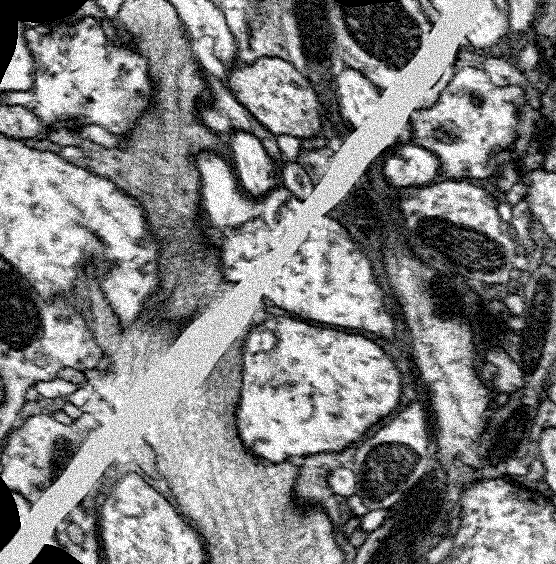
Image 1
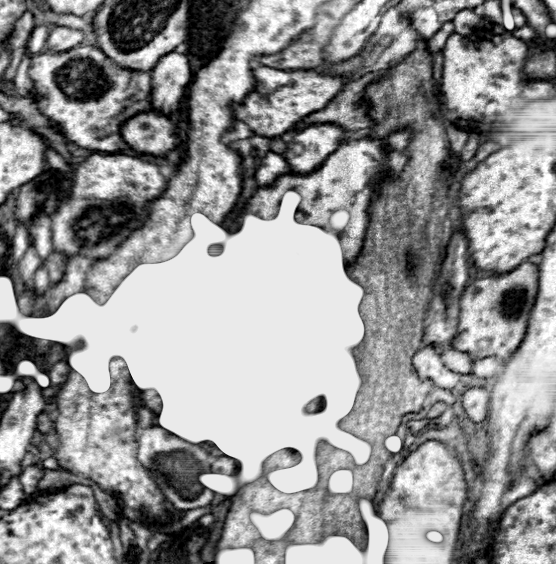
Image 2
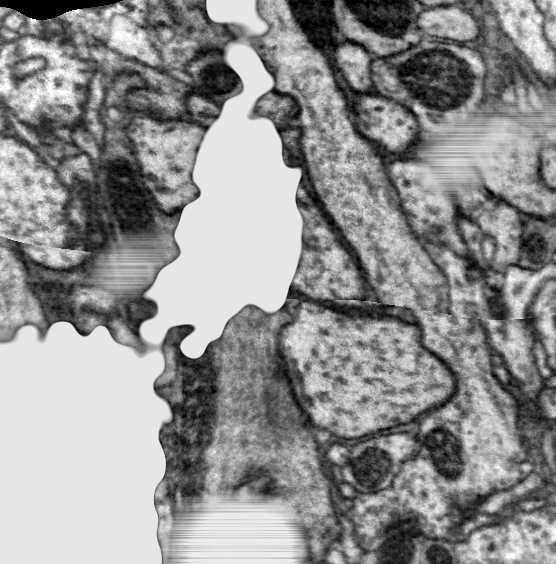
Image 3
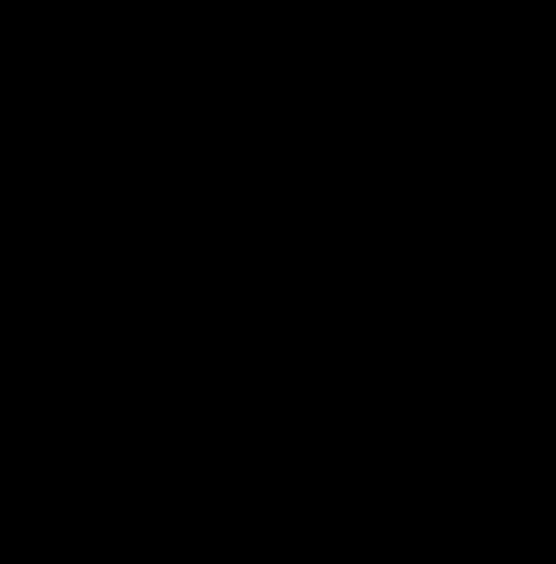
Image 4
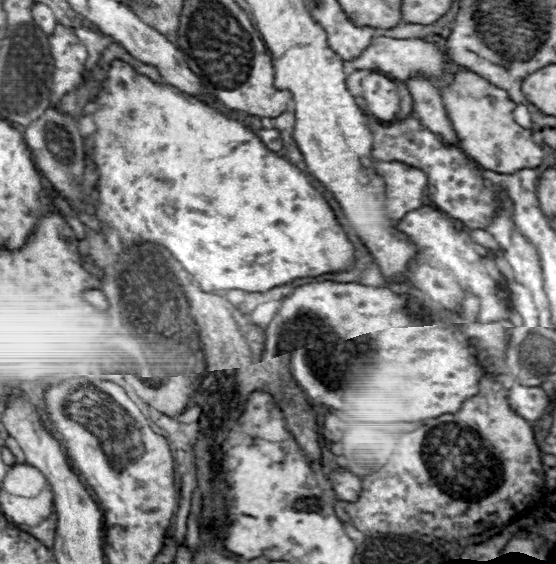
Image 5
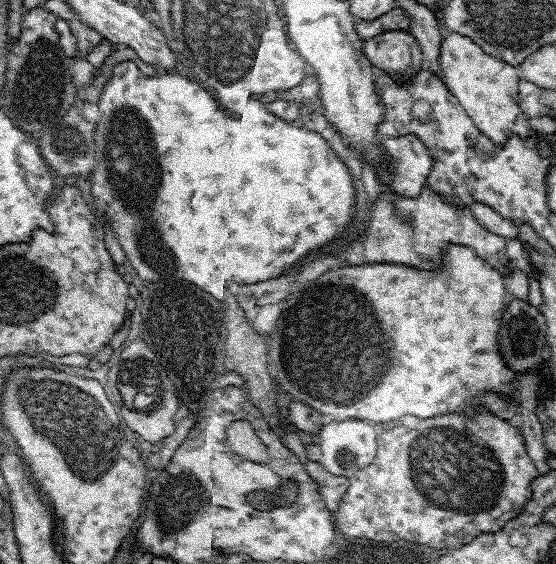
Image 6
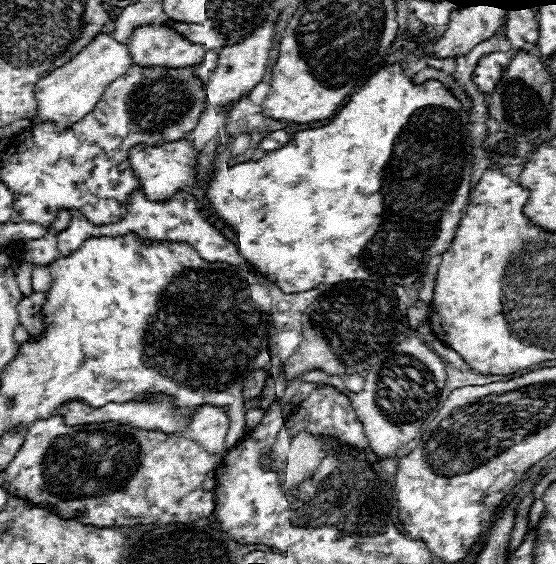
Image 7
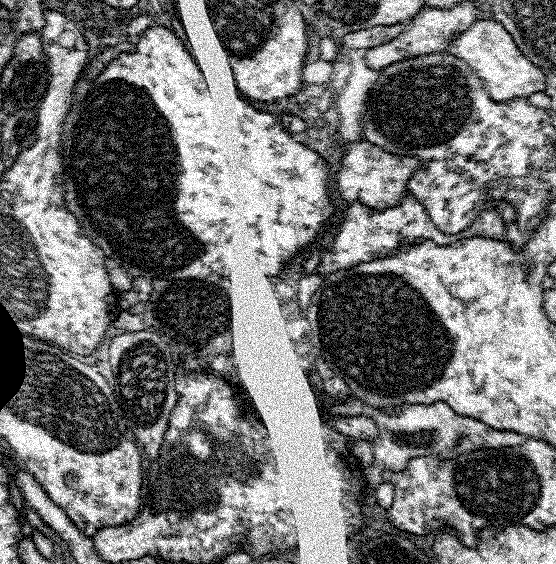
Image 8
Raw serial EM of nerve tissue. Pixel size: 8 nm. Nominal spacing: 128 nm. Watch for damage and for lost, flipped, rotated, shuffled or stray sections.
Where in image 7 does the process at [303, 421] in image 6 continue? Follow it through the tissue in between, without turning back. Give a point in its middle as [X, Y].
[254, 384]

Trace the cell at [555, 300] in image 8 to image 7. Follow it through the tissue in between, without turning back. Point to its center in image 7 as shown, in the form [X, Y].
[29, 310]

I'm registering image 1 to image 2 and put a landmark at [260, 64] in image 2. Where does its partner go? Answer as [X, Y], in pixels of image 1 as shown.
[272, 51]

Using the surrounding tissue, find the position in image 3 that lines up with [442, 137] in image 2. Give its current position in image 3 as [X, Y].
[100, 141]

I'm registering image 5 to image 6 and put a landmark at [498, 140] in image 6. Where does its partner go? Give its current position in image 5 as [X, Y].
[491, 159]

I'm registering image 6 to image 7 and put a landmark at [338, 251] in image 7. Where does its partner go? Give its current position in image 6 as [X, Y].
[209, 258]

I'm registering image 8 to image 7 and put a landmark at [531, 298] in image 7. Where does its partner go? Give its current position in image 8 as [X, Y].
[9, 281]

